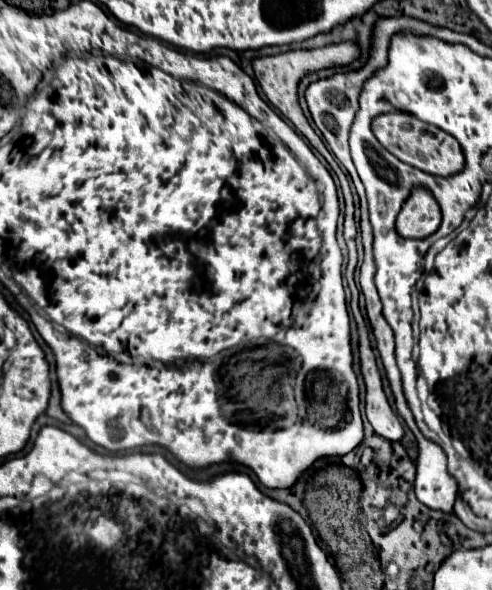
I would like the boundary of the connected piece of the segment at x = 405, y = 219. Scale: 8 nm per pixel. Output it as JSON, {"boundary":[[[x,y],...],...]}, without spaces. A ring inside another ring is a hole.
{"boundary":[[[414,190],[412,198],[404,202],[397,218],[395,227],[400,236],[406,238],[426,238],[432,230],[440,226],[440,208],[434,196],[428,190]]]}

